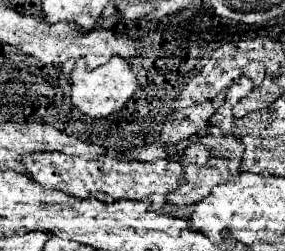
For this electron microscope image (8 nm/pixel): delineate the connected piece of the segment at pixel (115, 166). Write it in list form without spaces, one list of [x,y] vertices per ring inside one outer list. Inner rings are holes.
[[[35,153],[31,157],[25,157],[23,163],[29,171],[29,177],[33,177],[39,185],[47,189],[59,189],[77,199],[97,197],[103,203],[121,199],[147,201],[151,211],[157,211],[167,203],[167,193],[179,187],[179,179],[183,175],[181,161],[173,159],[155,159],[143,163],[143,161],[111,159],[107,155],[99,159],[83,159],[83,157],[69,157],[63,153]]]

